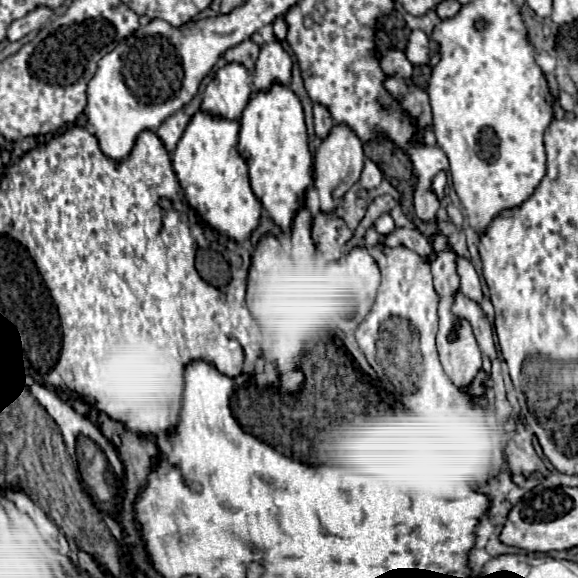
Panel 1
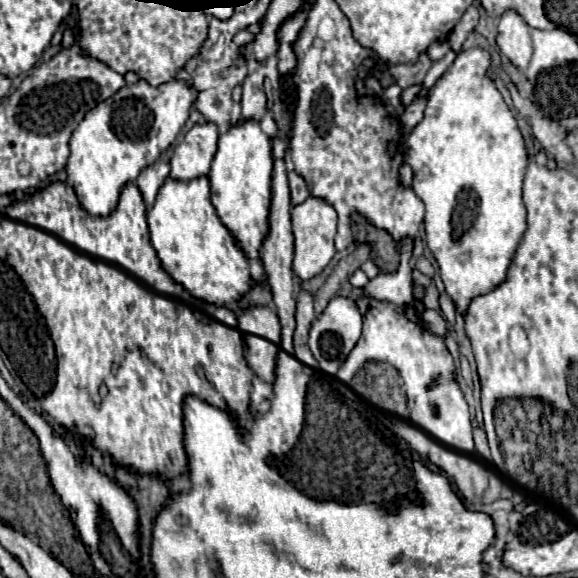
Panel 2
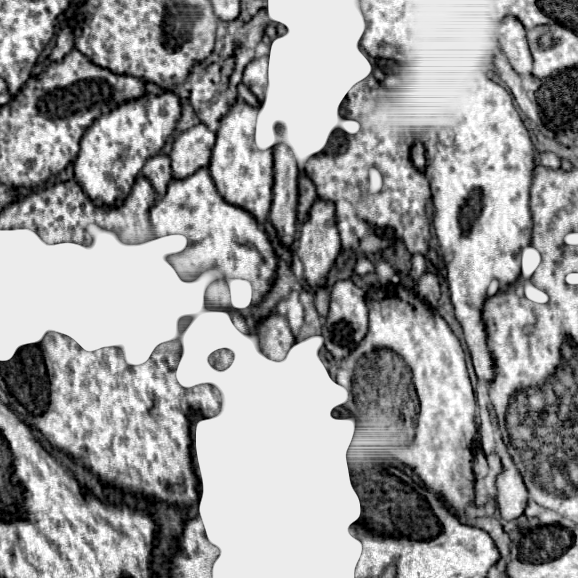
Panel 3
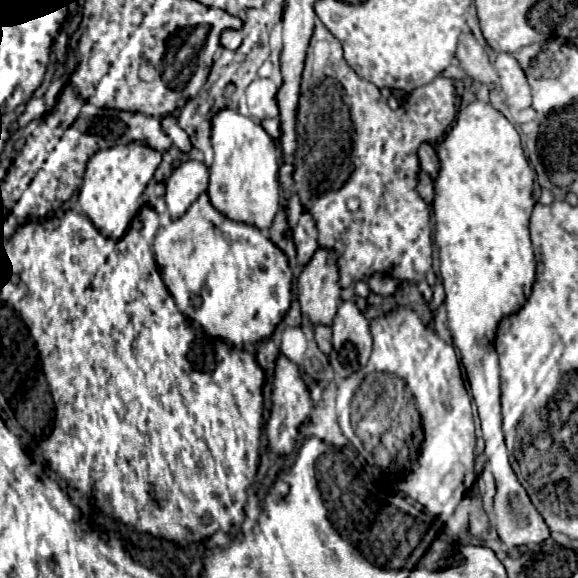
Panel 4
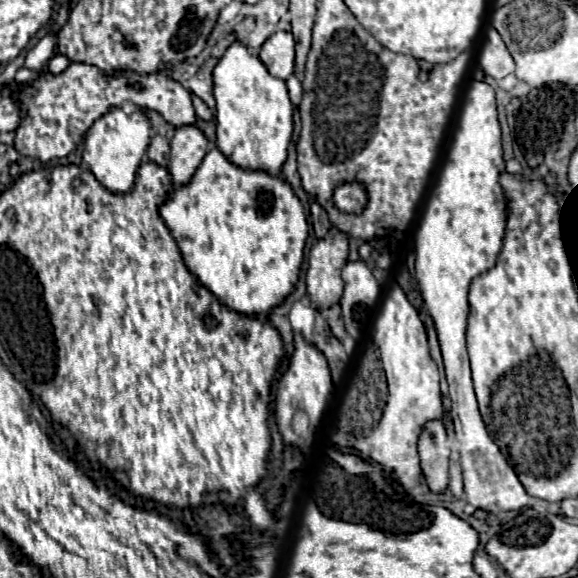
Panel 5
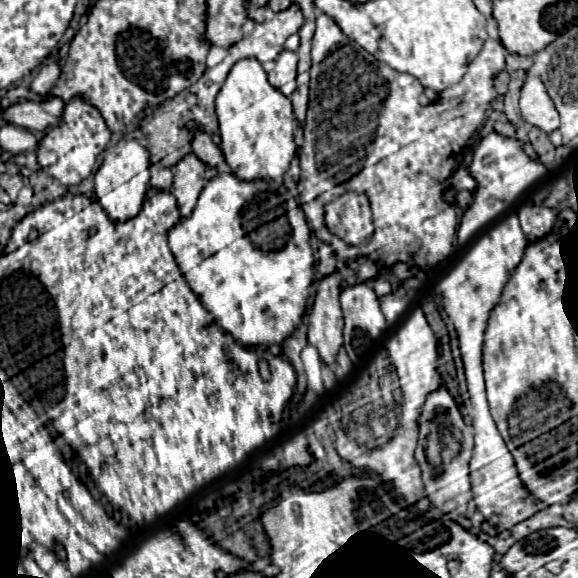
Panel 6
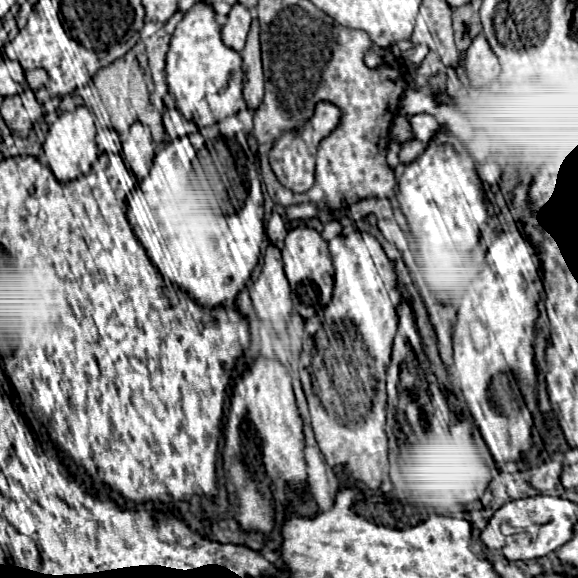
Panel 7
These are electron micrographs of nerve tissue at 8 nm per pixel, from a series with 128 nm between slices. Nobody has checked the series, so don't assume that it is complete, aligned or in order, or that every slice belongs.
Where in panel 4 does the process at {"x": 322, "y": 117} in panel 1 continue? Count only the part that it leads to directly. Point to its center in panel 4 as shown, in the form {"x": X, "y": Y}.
{"x": 305, "y": 236}

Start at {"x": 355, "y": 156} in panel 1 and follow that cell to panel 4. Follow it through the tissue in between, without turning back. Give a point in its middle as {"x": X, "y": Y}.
{"x": 320, "y": 298}

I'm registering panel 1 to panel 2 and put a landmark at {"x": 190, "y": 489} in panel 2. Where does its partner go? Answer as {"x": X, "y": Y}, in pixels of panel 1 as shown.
{"x": 197, "y": 462}

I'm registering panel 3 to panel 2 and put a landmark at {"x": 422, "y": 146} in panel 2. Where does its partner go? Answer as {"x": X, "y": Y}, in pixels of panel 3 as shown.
{"x": 428, "y": 135}

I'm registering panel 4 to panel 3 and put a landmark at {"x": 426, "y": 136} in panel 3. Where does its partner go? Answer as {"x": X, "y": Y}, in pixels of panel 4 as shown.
{"x": 427, "y": 157}

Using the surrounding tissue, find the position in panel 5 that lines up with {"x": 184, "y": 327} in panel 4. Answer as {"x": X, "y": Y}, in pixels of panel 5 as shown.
{"x": 191, "y": 280}

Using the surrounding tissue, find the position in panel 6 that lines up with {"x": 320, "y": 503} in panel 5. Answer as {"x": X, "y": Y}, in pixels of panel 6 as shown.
{"x": 342, "y": 512}

